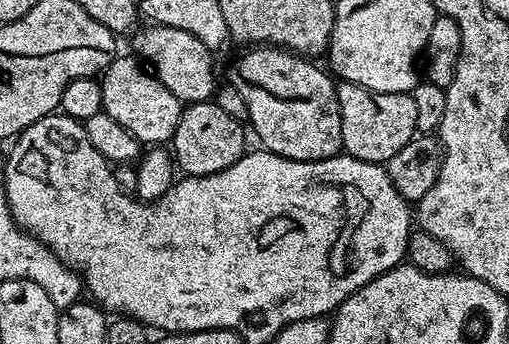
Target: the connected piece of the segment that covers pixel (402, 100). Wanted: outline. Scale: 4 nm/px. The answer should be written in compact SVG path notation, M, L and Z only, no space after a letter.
M341 82L337 88L341 113L341 145L344 153L364 162L387 164L403 144L417 134L412 94L376 94L359 84Z

